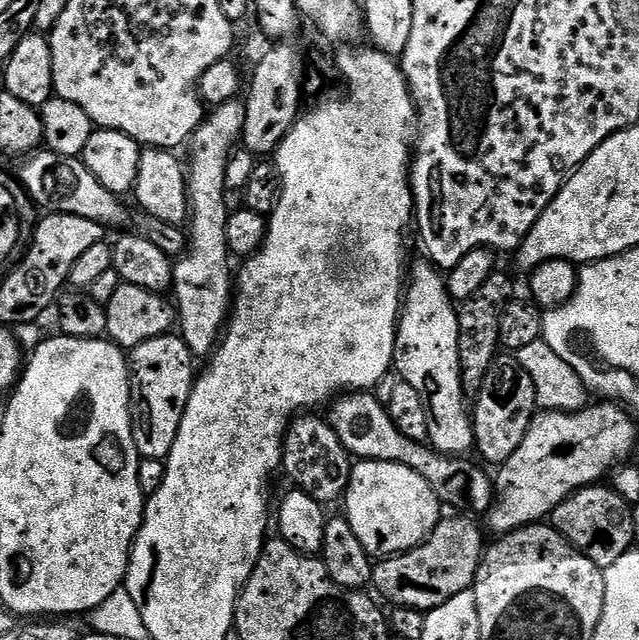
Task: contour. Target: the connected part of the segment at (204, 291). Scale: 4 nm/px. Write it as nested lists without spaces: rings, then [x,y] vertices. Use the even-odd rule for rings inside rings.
[[[244,103],[219,104],[191,133],[193,149],[189,152],[187,164],[187,251],[174,263],[171,292],[177,295],[175,312],[179,317],[179,335],[197,358],[208,357],[217,347],[235,295],[235,280],[231,272],[229,276],[229,268],[225,265],[231,260],[225,233],[231,215],[231,209],[225,204],[225,171],[229,157],[238,147],[244,121]]]

